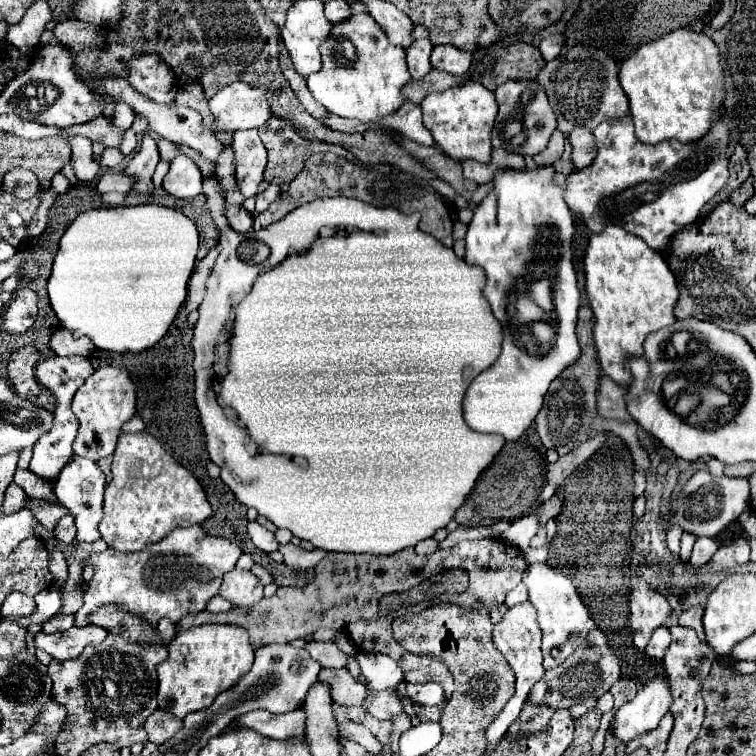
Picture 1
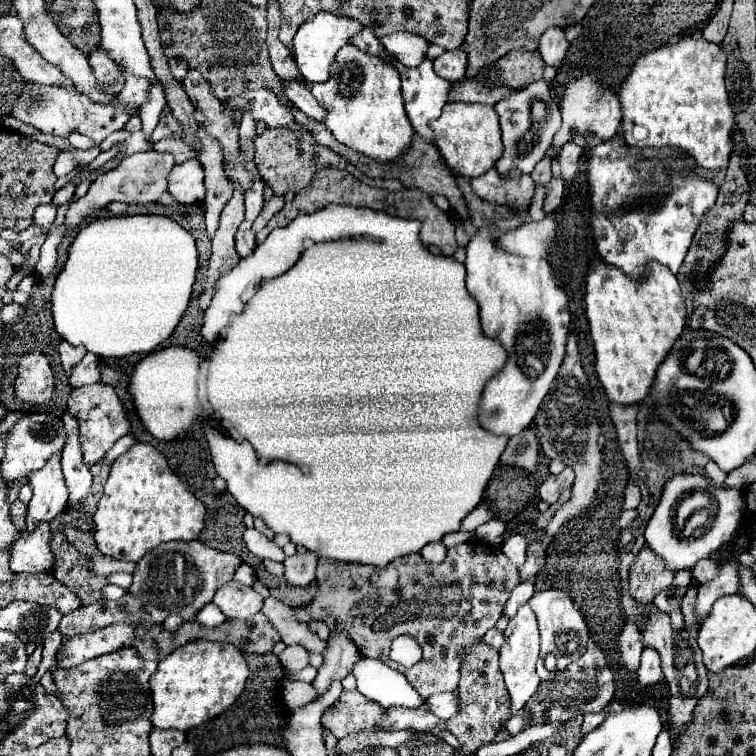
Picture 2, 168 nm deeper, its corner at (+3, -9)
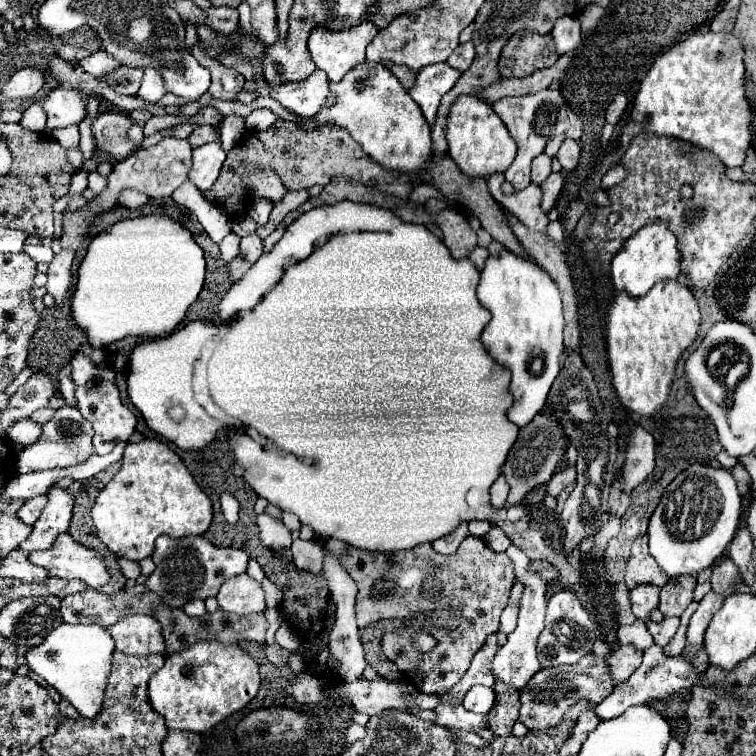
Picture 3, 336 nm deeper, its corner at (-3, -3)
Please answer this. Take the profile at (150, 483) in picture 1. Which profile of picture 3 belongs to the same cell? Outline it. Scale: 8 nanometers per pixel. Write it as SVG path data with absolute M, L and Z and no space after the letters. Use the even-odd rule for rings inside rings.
M158 439L128 443L122 467L96 497L92 521L100 541L116 555L142 561L154 551L158 535L186 537L202 535L212 523L212 501L196 485L182 459Z

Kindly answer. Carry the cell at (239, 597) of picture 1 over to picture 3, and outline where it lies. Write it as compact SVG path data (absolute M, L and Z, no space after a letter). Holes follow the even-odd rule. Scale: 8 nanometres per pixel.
M246 573L232 577L220 587L218 603L222 611L236 613L236 615L250 615L250 613L262 613L266 609L264 603L264 591L258 581L248 577Z

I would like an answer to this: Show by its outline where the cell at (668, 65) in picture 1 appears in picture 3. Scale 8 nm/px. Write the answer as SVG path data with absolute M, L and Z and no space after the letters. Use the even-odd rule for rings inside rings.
M692 33L682 43L670 47L656 57L652 69L642 79L632 107L632 121L640 123L644 131L676 137L688 141L700 149L706 149L724 163L724 167L740 167L746 157L746 149L752 141L750 133L750 107L744 97L744 51L740 39L732 33Z

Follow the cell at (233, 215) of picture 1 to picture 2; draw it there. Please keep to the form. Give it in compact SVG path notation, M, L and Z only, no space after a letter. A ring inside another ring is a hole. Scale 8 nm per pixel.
M238 231L236 233L236 251L240 257L248 257L256 247L256 235L254 233L244 233Z

